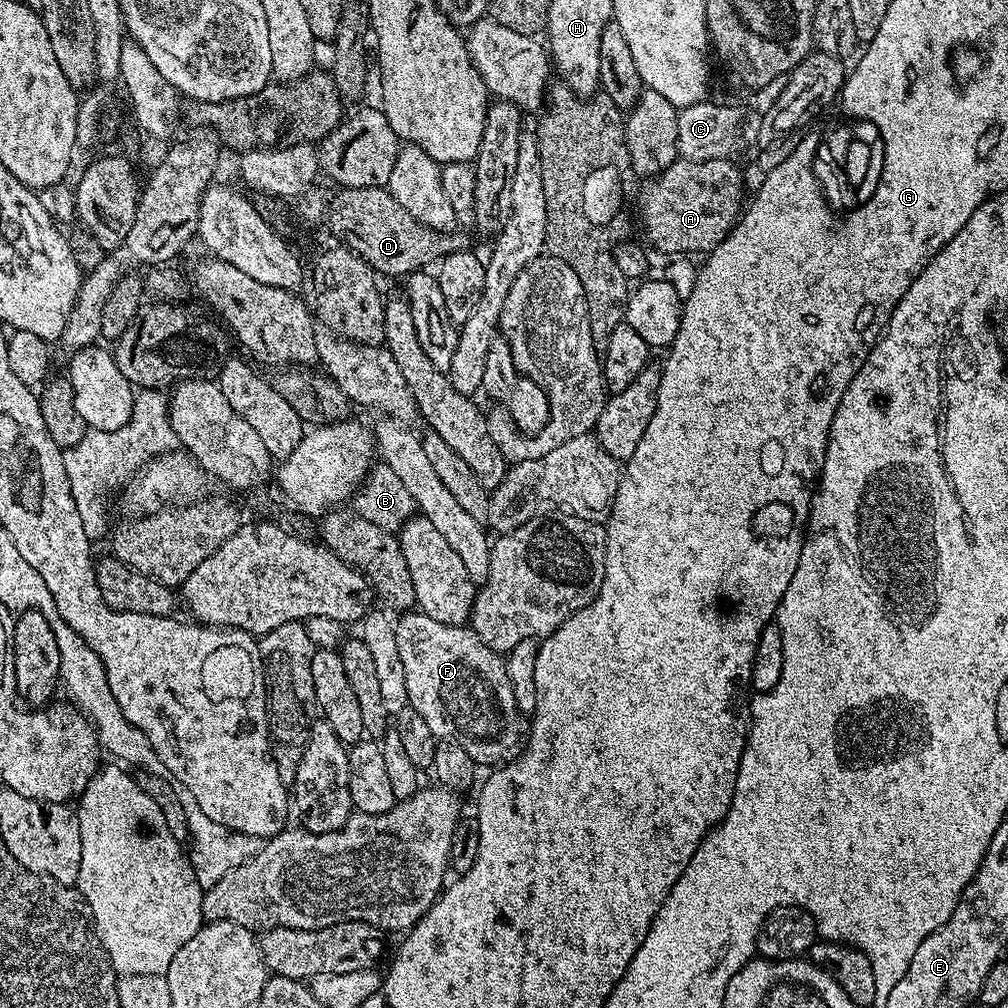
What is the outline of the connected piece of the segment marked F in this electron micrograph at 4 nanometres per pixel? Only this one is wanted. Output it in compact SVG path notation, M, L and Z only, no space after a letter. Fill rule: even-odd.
M419 610L405 611L399 618L401 618L401 620L398 620L396 624L398 654L402 658L402 670L406 670L406 694L408 695L410 707L414 710L418 710L418 714L422 714L422 719L425 720L426 726L430 726L430 730L437 738L442 740L456 740L458 746L465 748L466 754L470 754L470 758L474 758L474 762L477 766L484 766L484 764L496 766L501 762L516 759L526 747L526 720L514 698L510 674L506 674L505 657L501 655L501 653L491 649L490 646L483 644L475 632L472 631L471 627L461 626L459 624L439 624L438 622L434 622L434 618L430 618Z

